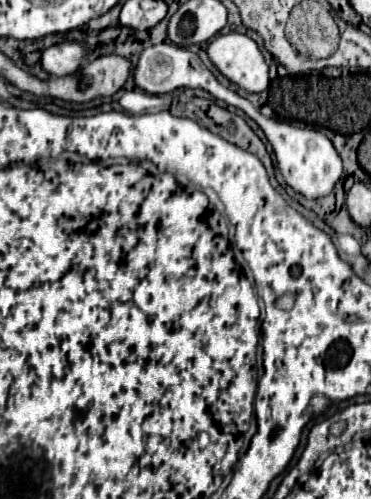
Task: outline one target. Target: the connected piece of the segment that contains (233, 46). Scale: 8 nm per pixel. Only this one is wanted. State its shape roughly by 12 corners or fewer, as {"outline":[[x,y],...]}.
{"outline":[[244,33],[216,35],[208,57],[250,93],[270,83],[262,49]]}

